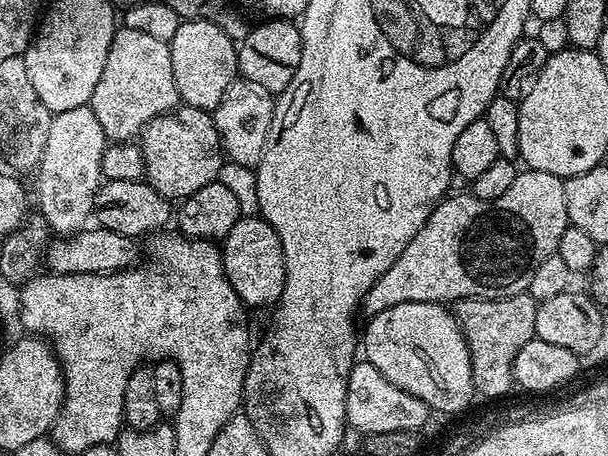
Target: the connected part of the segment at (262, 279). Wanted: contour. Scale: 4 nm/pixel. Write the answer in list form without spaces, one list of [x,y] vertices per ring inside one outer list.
[[[259,215],[241,216],[234,227],[222,239],[224,255],[224,274],[234,287],[245,306],[275,306],[282,295],[282,287],[286,283],[286,263],[282,255],[282,243],[278,239],[278,231],[270,227],[270,223]]]

